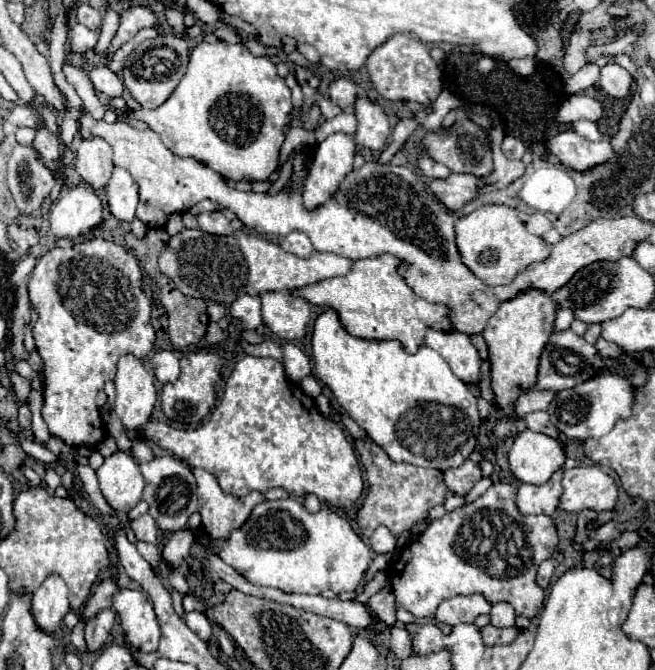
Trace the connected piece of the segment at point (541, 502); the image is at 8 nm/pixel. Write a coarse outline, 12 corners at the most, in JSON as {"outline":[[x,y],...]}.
{"outline":[[563,468],[541,486],[521,484],[523,514],[553,514],[563,494]]}

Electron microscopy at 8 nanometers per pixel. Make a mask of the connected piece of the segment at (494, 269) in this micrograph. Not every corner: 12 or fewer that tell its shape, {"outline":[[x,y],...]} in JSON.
{"outline":[[487,204],[455,220],[463,262],[511,284],[551,246],[517,210]]}

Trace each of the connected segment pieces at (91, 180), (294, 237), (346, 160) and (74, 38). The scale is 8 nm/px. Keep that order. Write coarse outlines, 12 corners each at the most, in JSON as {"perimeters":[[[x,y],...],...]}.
{"perimeters":[[[81,140],[73,160],[77,174],[95,190],[111,178],[111,146]],[[291,232],[281,248],[307,258],[315,250],[303,232]],[[335,132],[315,150],[305,210],[327,204],[353,168],[355,140]],[[73,24],[69,30],[71,52],[83,54],[97,44],[99,32]]]}

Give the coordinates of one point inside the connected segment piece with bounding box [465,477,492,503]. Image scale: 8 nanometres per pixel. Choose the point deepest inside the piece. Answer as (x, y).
(481, 486)

